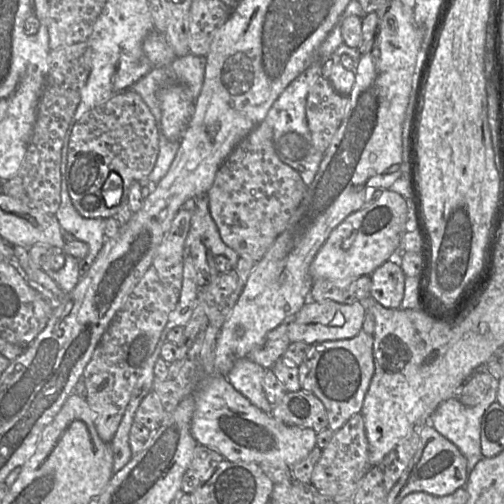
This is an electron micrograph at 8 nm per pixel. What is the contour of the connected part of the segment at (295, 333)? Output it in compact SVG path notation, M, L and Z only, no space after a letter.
M308 300L300 311L290 319L288 338L290 343L305 342L308 345L333 340L351 339L362 330L366 310L360 302L341 304L335 301L316 302Z

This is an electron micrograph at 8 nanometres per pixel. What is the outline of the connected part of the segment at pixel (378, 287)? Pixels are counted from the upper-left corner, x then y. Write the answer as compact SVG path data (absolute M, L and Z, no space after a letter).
M390 260L371 275L370 297L385 308L398 309L404 297L405 279L400 265Z

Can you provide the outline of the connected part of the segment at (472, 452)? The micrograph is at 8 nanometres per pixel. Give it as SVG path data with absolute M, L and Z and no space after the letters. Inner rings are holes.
M492 379L490 389L476 406L463 405L454 396L439 405L429 418L436 431L451 441L467 459L468 474L484 458L481 452L481 418L496 400L499 379Z

